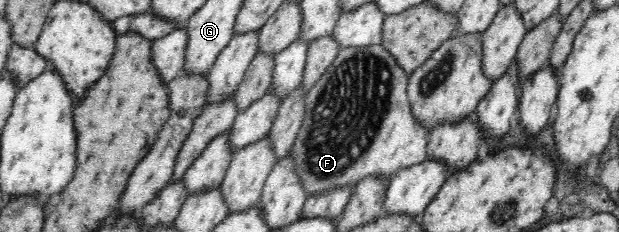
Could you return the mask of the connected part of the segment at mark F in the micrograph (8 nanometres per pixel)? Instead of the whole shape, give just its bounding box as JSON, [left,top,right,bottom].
[291,44,430,196]

